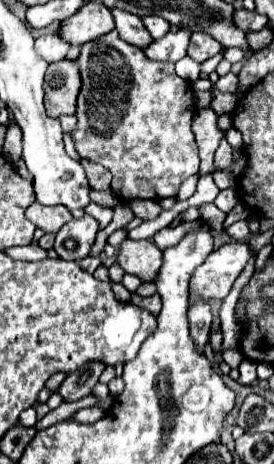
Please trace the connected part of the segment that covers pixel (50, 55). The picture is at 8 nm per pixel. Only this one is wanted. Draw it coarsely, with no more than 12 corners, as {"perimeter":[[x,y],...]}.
{"perimeter":[[57,35],[35,39],[35,51],[47,63],[63,61],[71,45]]}

